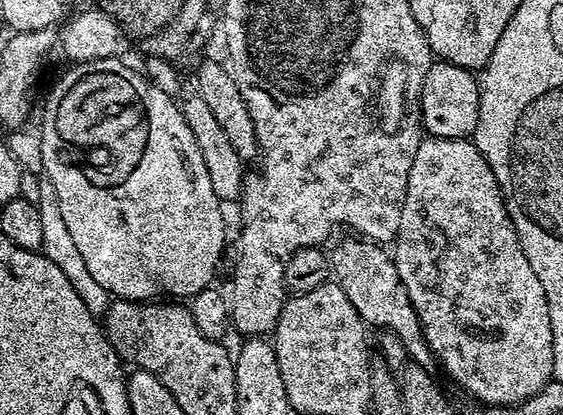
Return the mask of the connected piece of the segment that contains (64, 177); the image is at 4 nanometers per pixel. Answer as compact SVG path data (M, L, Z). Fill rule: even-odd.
M100 58L99 60L91 60L90 62L78 62L68 67L70 70L58 80L53 86L53 91L49 94L49 99L45 102L45 115L41 118L41 126L39 125L39 133L41 136L41 147L43 148L43 174L51 180L52 187L55 188L55 193L58 197L59 211L63 214L63 221L67 224L67 229L71 232L72 241L79 248L79 253L83 256L83 261L87 266L87 272L91 272L92 279L96 283L101 284L106 291L117 300L124 300L127 302L144 302L146 300L157 300L162 296L172 296L177 300L188 300L193 297L194 294L198 294L199 291L206 289L210 285L209 282L213 278L213 273L217 270L217 265L223 262L223 255L227 247L227 241L225 241L225 218L221 215L221 208L223 208L223 202L217 198L215 191L211 188L210 177L207 174L206 165L203 164L203 157L200 155L199 146L195 142L195 136L191 132L191 128L184 120L184 116L181 114L181 107L170 95L164 94L161 89L155 84L151 84L144 73L132 70L131 67L125 63L125 60L121 58Z

